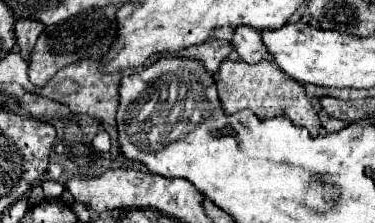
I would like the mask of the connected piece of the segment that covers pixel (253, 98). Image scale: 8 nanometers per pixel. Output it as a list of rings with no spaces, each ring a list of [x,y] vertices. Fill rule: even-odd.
[[[225,59],[221,63],[221,67],[219,67],[219,71],[215,73],[215,85],[217,85],[219,99],[221,99],[221,107],[223,107],[223,111],[227,115],[233,115],[233,113],[239,113],[243,109],[249,109],[259,119],[281,117],[281,115],[289,117],[295,125],[307,127],[307,131],[311,133],[311,137],[317,137],[319,131],[321,131],[319,111],[307,99],[303,85],[299,85],[297,81],[293,81],[291,77],[287,77],[271,61],[249,65],[245,61],[229,61],[229,59]]]

